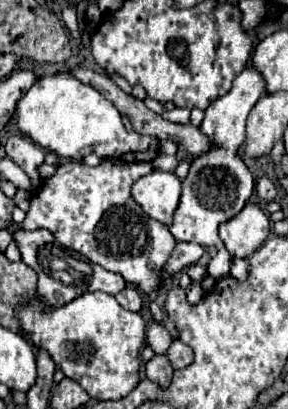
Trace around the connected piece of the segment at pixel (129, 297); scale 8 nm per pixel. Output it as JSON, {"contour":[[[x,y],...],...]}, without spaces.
{"contour":[[[125,287],[123,291],[119,291],[115,295],[115,299],[119,301],[119,305],[123,309],[129,309],[129,311],[139,311],[141,305],[143,305],[143,299],[141,299],[141,293],[135,289],[135,287]]]}

